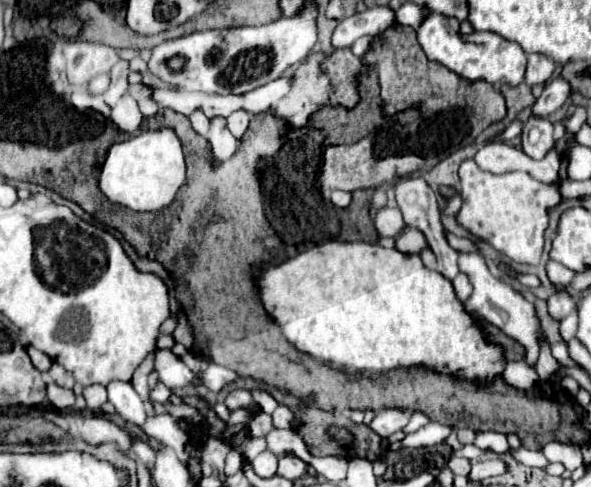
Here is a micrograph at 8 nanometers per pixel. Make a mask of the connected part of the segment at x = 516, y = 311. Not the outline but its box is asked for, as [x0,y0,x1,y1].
[459,252,545,364]

